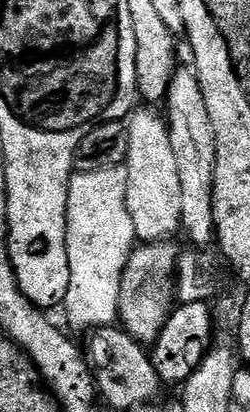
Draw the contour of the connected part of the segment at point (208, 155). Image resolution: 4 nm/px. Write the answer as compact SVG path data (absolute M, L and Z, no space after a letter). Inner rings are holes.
M178 66L169 81L169 93L163 100L164 106L169 106L163 111L164 118L169 124L171 149L175 153L175 169L179 169L179 190L183 197L183 213L181 226L184 234L189 234L189 239L199 246L205 247L214 242L217 234L215 227L215 213L213 212L213 186L215 185L215 129L211 125L211 117L207 113L207 105L203 101L203 89L197 80L196 70L188 66Z

